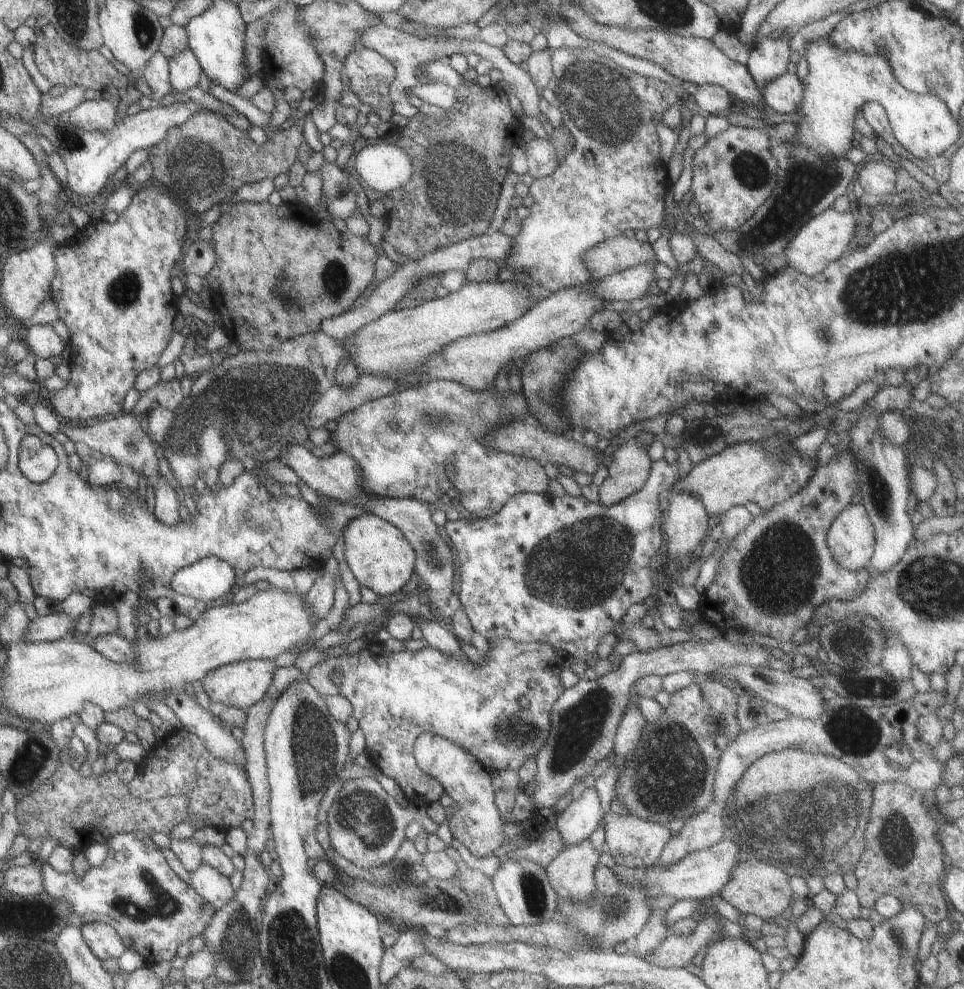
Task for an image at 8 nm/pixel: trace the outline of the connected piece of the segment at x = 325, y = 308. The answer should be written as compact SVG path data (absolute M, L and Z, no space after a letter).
M238 202L230 206L225 214L221 214L218 222L212 224L212 239L209 244L213 247L216 263L210 273L204 277L208 281L214 297L214 311L222 318L222 328L230 336L234 334L232 341L238 343L240 351L250 352L272 352L286 340L292 340L304 334L319 332L320 324L328 318L343 314L350 309L357 298L372 284L375 275L375 264L380 255L379 249L370 244L367 238L358 238L350 234L348 230L340 232L331 221L316 219L316 214L310 212L310 208L299 205L299 203L283 203L282 206L273 206L269 202Z

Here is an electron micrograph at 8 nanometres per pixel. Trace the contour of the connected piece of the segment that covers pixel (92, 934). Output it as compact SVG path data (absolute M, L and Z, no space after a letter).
M84 923L81 927L84 943L101 962L118 957L126 949L115 931L105 923Z

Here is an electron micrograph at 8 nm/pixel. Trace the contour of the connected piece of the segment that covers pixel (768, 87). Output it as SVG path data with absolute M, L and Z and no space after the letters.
M787 71L764 83L761 96L770 112L795 112L803 96L803 84L796 75Z

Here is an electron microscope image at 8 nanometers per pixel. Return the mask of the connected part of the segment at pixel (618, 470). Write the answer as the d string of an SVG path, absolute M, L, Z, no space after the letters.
M631 438L617 450L608 451L613 457L608 465L608 478L599 486L601 506L625 500L646 484L653 464L648 449L643 448L637 438Z

